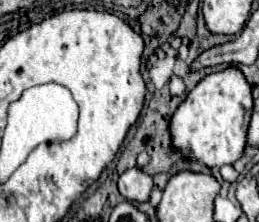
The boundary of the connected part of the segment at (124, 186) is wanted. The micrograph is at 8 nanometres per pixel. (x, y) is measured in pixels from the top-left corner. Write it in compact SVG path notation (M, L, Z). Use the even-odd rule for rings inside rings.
M134 166L120 174L118 190L130 202L146 202L152 190L152 176L146 174L140 166Z

